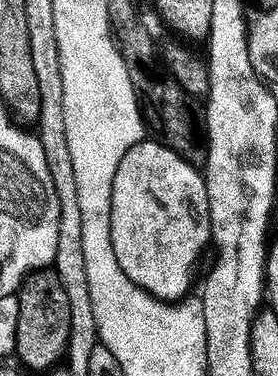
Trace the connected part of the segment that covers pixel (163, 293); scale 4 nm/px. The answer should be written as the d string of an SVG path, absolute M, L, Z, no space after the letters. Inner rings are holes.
M146 139L133 147L121 160L113 183L112 241L121 269L137 287L159 301L182 301L192 292L191 276L199 256L212 244L211 208L204 174L159 141Z

